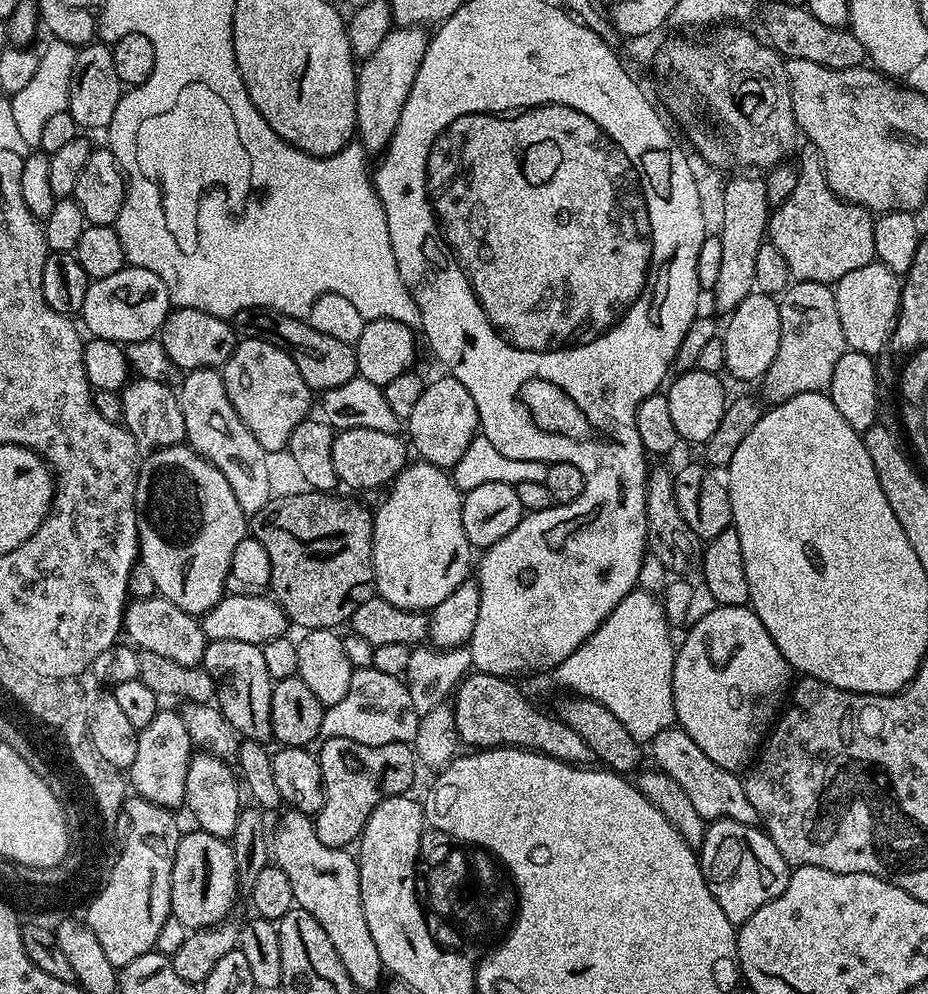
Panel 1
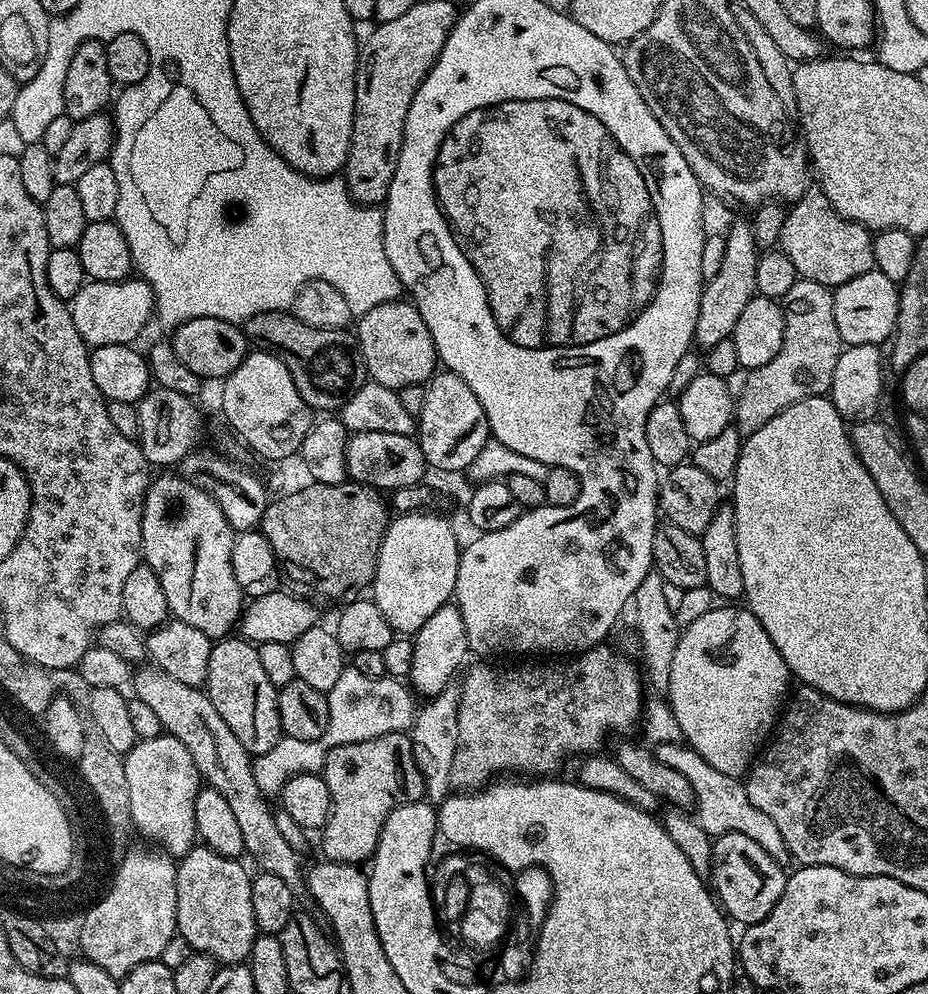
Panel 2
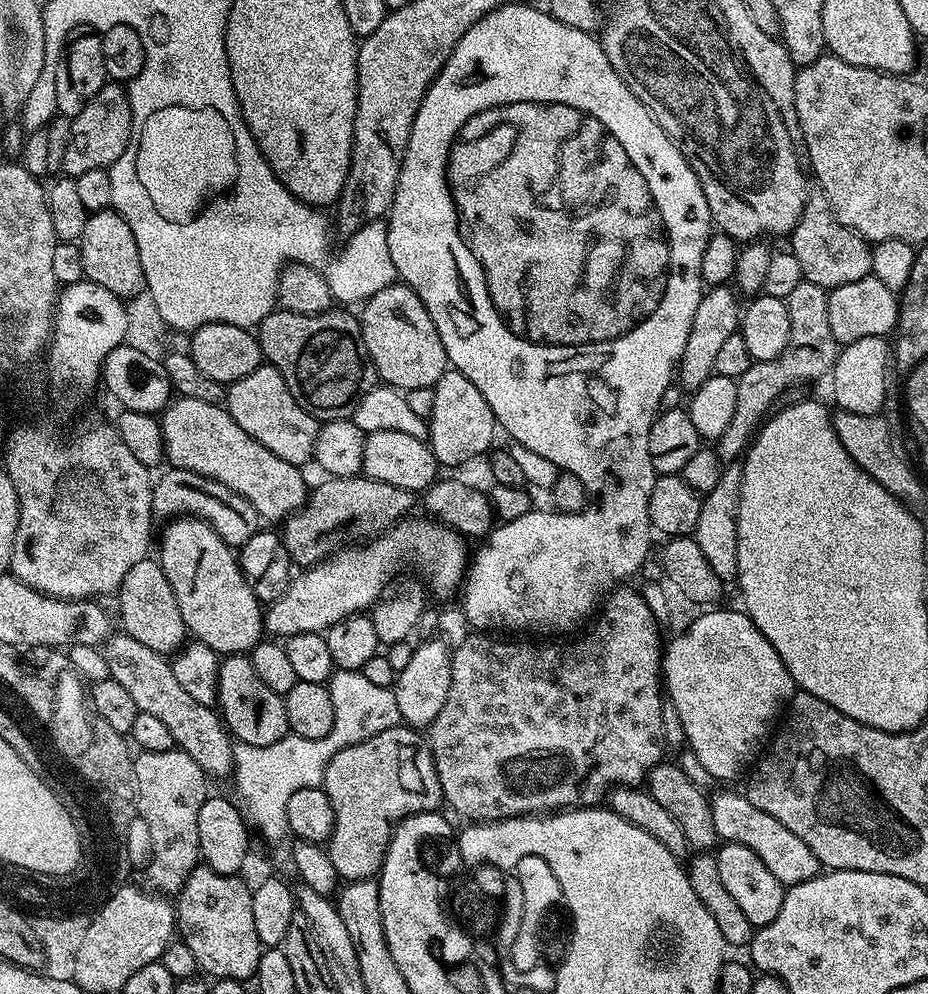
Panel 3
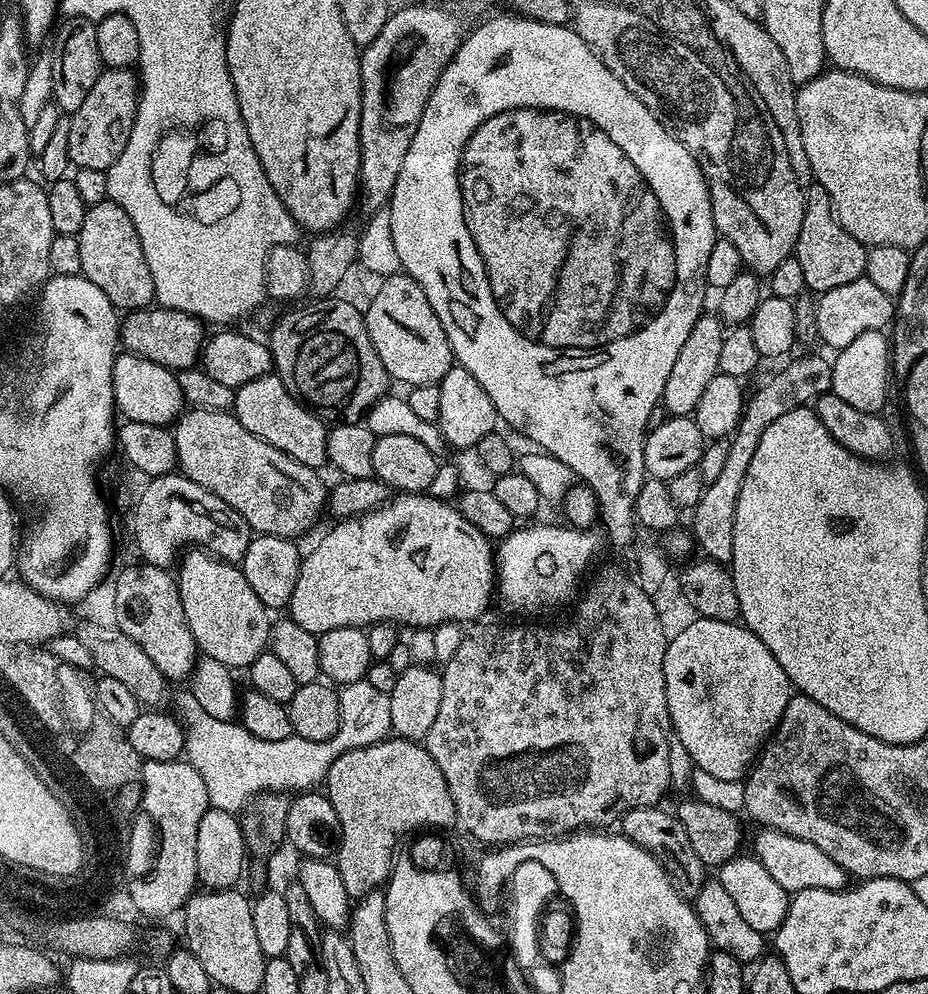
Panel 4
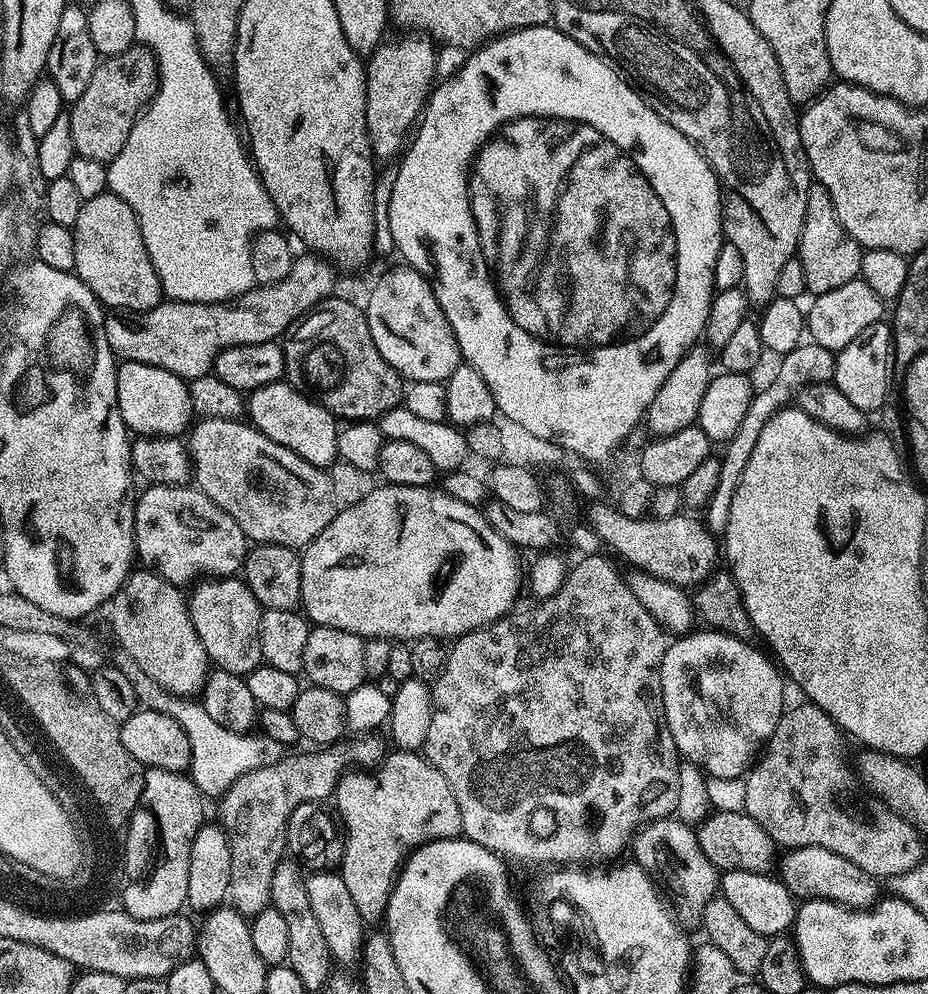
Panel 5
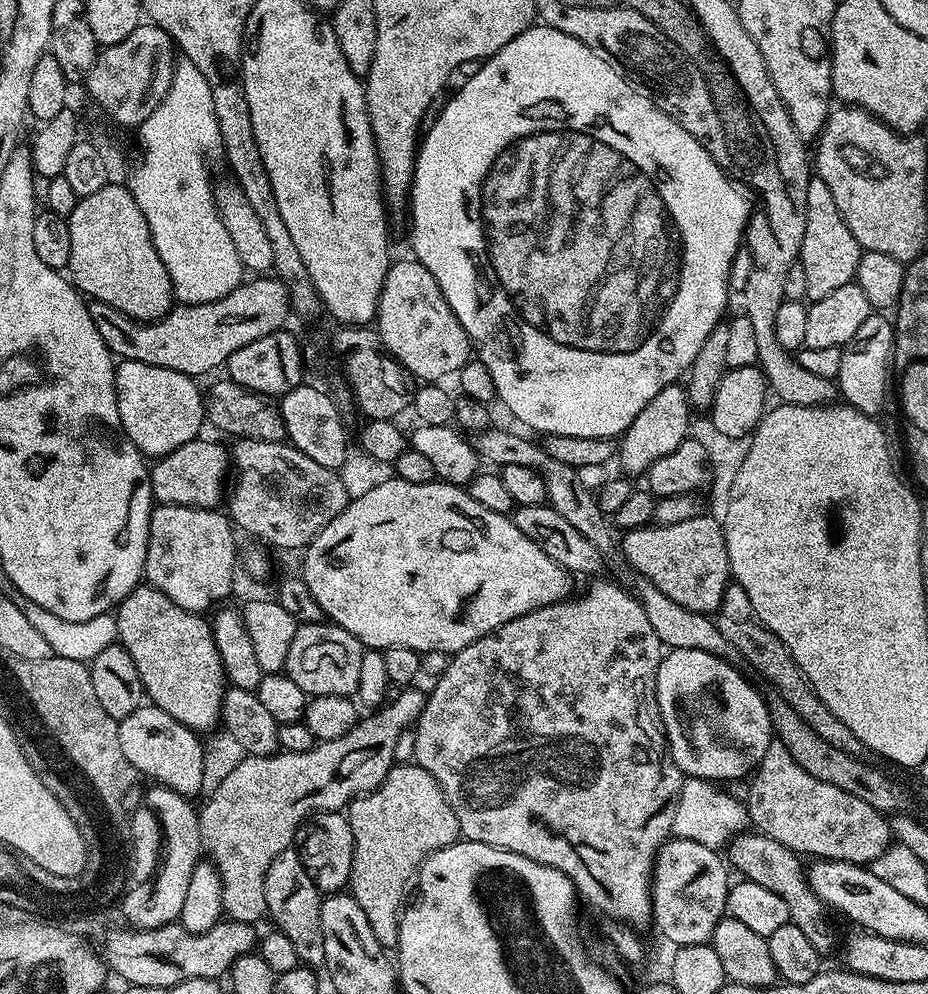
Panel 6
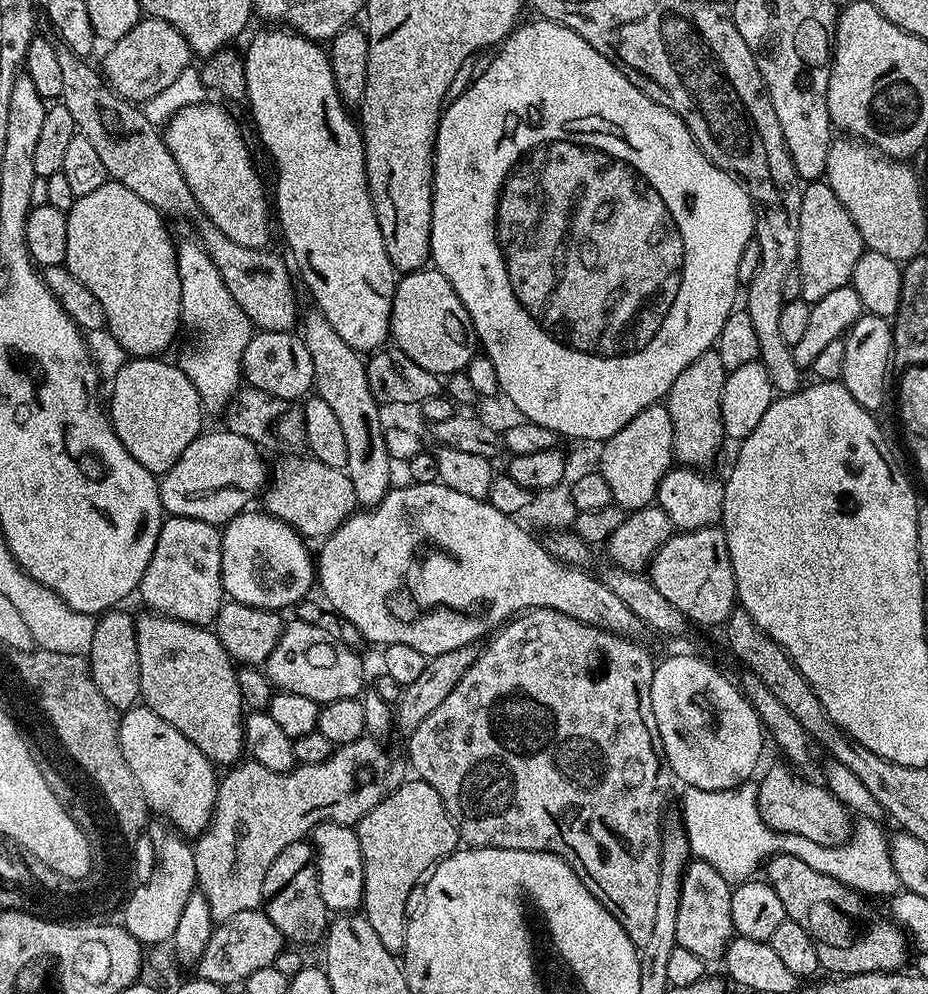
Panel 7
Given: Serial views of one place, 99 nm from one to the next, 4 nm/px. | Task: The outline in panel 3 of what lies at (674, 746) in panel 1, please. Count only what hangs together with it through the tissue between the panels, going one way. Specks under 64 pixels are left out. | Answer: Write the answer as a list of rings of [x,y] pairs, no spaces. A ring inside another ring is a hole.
[[[743,791],[720,792],[716,797],[711,797],[710,803],[717,837],[729,844],[741,844],[754,850],[754,854],[762,858],[762,863],[770,870],[770,874],[774,874],[774,878],[778,878],[780,884],[801,884],[821,875],[822,865],[814,850],[810,850],[810,846],[806,846],[798,834],[790,834],[790,830],[786,830],[778,818],[762,814],[762,810],[749,802]]]

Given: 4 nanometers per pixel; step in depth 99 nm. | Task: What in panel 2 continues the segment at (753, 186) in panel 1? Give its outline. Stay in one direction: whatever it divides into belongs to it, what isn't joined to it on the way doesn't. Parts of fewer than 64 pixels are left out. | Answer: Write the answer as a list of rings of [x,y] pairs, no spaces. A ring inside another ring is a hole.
[[[733,219],[724,241],[726,254],[722,254],[722,267],[718,269],[718,274],[714,274],[714,278],[706,281],[704,290],[700,294],[695,343],[701,344],[701,349],[704,350],[731,337],[734,326],[738,326],[738,318],[746,302],[750,302],[752,297],[757,295],[754,270],[758,270],[761,249],[756,247],[751,223],[747,219]]]

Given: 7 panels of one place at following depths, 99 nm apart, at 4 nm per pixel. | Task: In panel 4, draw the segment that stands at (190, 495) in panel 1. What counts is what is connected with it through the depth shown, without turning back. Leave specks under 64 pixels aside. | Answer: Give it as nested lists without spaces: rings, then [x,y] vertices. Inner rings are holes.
[[[199,546],[185,551],[179,557],[179,568],[178,583],[182,610],[186,614],[190,634],[194,634],[197,649],[203,655],[222,662],[227,668],[247,670],[254,662],[254,658],[258,658],[258,654],[262,654],[269,647],[273,625],[273,621],[268,620],[269,609],[265,608],[262,602],[258,602],[258,594],[254,594],[254,590],[250,590],[250,582],[246,582],[243,571],[237,565],[213,556],[211,552]]]

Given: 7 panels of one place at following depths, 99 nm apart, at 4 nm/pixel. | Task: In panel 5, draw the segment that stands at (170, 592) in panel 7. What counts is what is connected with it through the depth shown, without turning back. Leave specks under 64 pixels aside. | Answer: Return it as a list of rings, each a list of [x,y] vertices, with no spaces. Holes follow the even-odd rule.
[[[153,484],[145,489],[145,492],[143,489],[136,497],[134,530],[136,556],[139,563],[140,560],[144,563],[141,565],[147,571],[156,572],[171,584],[192,586],[201,578],[232,578],[243,569],[250,541],[244,535],[242,526],[238,526],[238,522],[234,522],[234,518],[230,518],[222,506],[214,506],[214,502],[210,502],[210,498],[206,498],[206,494],[195,486]]]

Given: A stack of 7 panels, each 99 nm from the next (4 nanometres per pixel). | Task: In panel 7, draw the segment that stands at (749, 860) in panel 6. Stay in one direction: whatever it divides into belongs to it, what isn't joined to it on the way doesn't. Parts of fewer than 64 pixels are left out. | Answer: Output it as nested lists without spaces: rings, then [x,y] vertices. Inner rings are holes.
[[[785,852],[768,857],[762,868],[762,876],[782,901],[785,917],[798,922],[798,926],[802,926],[802,930],[806,930],[810,938],[814,938],[821,969],[829,968],[836,972],[832,974],[856,976],[859,972],[898,972],[905,967],[910,940],[904,929],[887,915],[879,916],[861,893],[847,888],[842,882],[838,882],[838,878],[830,878],[830,874],[818,874],[818,870],[806,866],[802,858],[794,858]]]

